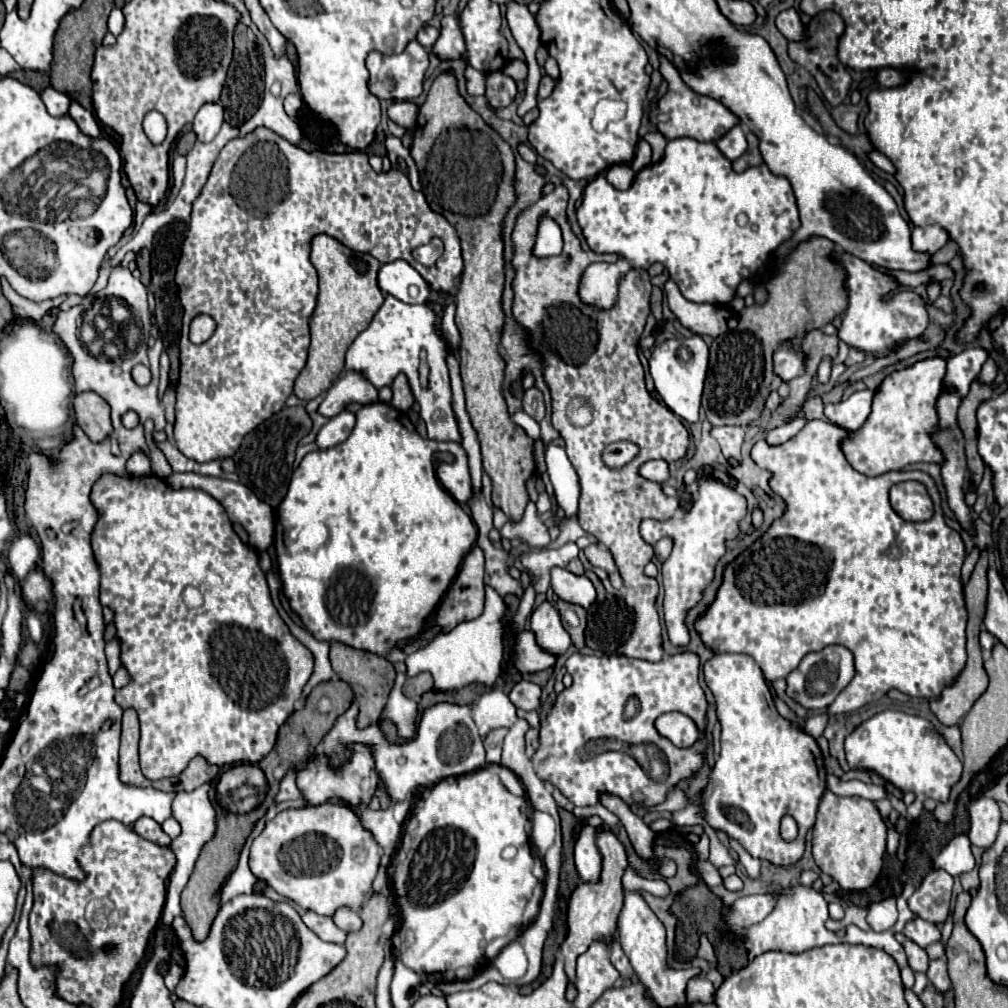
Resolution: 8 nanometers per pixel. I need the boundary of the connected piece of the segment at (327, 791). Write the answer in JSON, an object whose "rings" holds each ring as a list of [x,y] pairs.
{"rings":[[[352,746],[352,762],[348,762],[342,770],[332,772],[328,768],[328,760],[326,756],[318,754],[314,760],[310,762],[306,770],[298,772],[298,788],[302,792],[302,798],[306,800],[308,806],[320,806],[332,798],[340,798],[342,802],[350,804],[350,806],[358,806],[358,804],[370,804],[374,792],[376,792],[376,784],[378,784],[378,774],[374,770],[374,758],[370,754],[370,750],[366,746]]]}

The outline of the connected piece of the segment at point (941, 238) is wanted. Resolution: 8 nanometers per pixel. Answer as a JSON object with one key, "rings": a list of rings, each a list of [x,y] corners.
{"rings":[[[926,226],[926,228],[914,228],[912,230],[912,246],[918,252],[930,252],[930,254],[934,254],[948,240],[950,240],[950,236],[940,226]]]}

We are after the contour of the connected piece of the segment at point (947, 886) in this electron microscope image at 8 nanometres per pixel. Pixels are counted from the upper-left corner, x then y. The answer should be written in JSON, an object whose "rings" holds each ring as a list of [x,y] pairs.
{"rings":[[[932,870],[910,896],[910,910],[926,922],[938,924],[948,918],[952,900],[952,876],[946,870]]]}

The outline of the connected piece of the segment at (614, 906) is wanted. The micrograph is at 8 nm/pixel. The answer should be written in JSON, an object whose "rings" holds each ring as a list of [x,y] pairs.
{"rings":[[[612,832],[596,834],[596,844],[598,844],[598,850],[602,852],[602,860],[604,860],[600,882],[598,884],[580,884],[574,890],[574,894],[570,896],[570,902],[568,902],[568,936],[566,936],[564,944],[560,946],[562,956],[564,956],[566,974],[568,974],[568,980],[570,980],[568,990],[566,990],[568,1002],[572,1002],[578,994],[576,986],[574,986],[576,958],[580,954],[584,954],[588,950],[588,946],[596,940],[612,942],[614,932],[616,932],[616,920],[618,920],[618,914],[622,910],[622,882],[620,880],[622,880],[624,868],[628,866],[624,846],[620,844],[620,840]]]}

